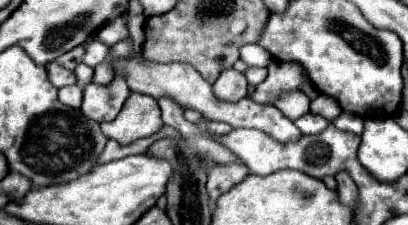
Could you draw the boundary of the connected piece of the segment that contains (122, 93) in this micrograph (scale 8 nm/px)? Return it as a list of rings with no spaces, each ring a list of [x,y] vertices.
[[[114,77],[114,81],[110,85],[96,85],[96,83],[88,83],[84,87],[84,97],[82,97],[82,115],[86,115],[88,119],[94,119],[96,123],[102,121],[112,121],[124,101],[130,97],[130,89],[126,85],[126,81],[122,77]]]

